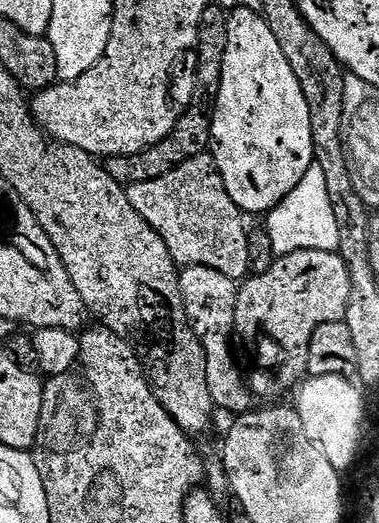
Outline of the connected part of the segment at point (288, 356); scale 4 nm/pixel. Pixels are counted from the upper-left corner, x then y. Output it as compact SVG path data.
M297 250L291 254L275 257L270 263L268 272L251 273L239 285L234 313L234 338L237 349L238 346L242 349L240 362L244 367L246 385L249 386L255 399L281 399L278 398L281 394L288 393L290 389L291 393L307 377L306 361L312 332L316 332L320 324L343 321L346 317L349 295L350 281L344 260L336 252L319 250Z

